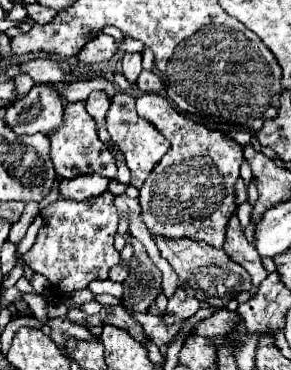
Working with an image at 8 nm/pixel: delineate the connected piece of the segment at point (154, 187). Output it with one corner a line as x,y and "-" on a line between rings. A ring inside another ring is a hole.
142,94
136,100
140,116
150,120
164,138
172,140
172,148
162,156
148,180
140,188
140,206
144,222
158,222
174,226
186,222
186,236
204,240
212,246
224,244
228,216
236,210
234,184
240,176
240,162
244,160
242,146
222,130
210,130
172,108
162,94

